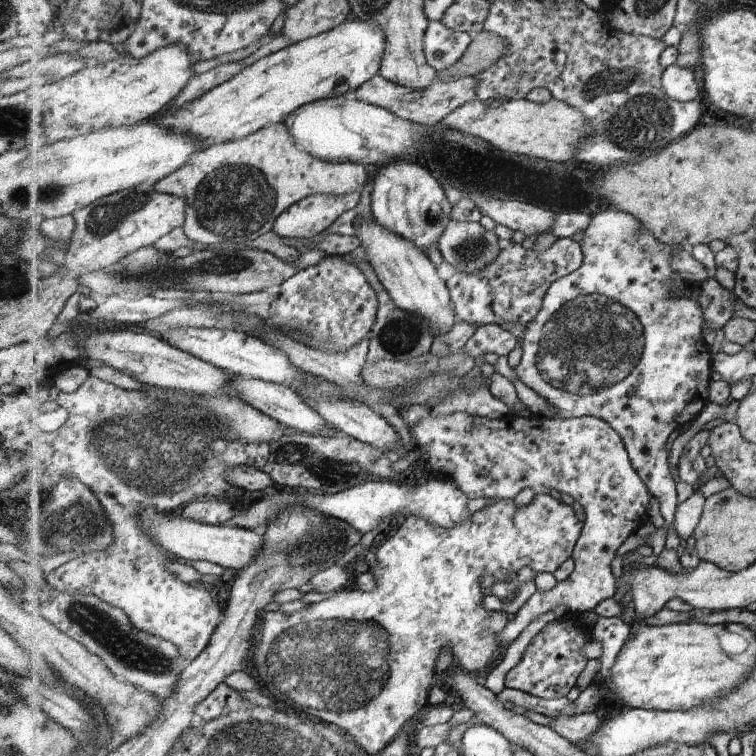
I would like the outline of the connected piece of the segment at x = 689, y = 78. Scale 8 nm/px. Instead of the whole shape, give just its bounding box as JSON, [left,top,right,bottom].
[662,64,699,101]

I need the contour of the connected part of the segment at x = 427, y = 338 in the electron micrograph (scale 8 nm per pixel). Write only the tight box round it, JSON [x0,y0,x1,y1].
[341,254,437,364]

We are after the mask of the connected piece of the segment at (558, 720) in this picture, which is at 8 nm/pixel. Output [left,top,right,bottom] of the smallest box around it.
[550,712,602,747]

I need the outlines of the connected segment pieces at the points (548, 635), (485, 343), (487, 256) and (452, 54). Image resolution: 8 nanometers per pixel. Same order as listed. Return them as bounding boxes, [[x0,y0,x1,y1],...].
[[507,613,593,698],[465,324,517,358],[438,221,503,274],[425,21,471,74]]

